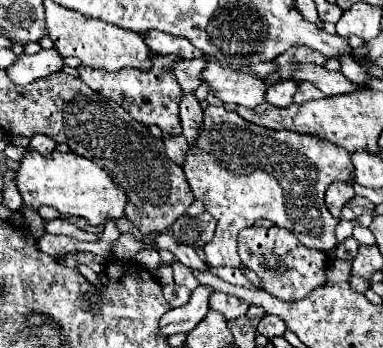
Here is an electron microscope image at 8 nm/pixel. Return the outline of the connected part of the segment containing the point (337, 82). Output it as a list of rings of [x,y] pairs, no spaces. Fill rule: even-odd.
[[[303,65],[301,69],[295,71],[295,75],[291,77],[297,83],[301,83],[303,79],[311,81],[317,89],[321,89],[325,93],[325,97],[335,97],[335,95],[343,95],[343,93],[355,93],[359,89],[359,85],[351,83],[341,71],[327,71],[325,67],[319,65]]]

